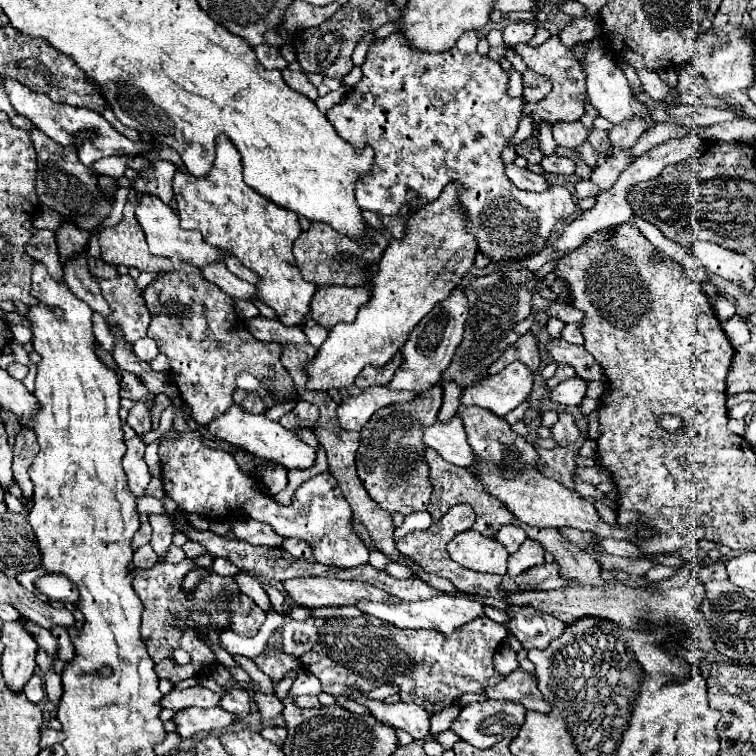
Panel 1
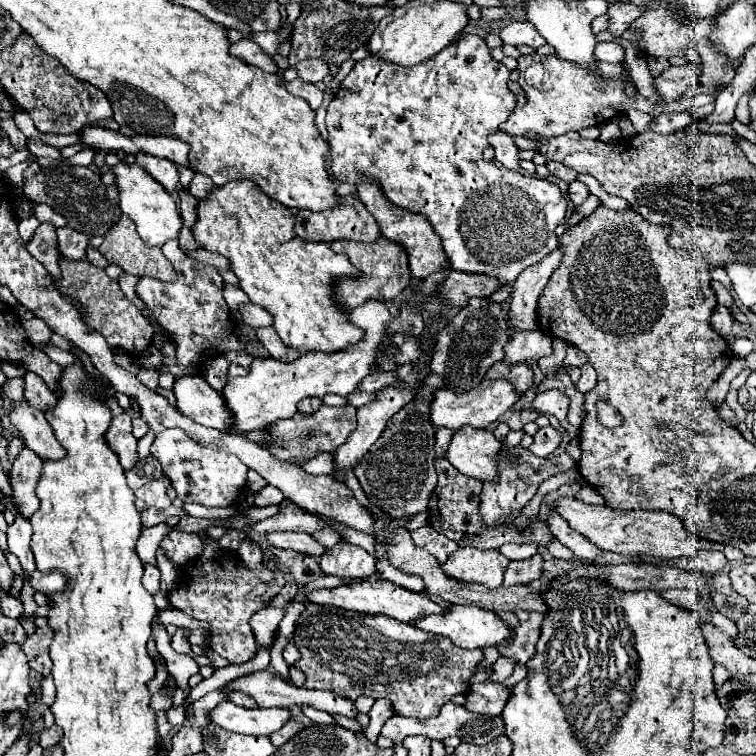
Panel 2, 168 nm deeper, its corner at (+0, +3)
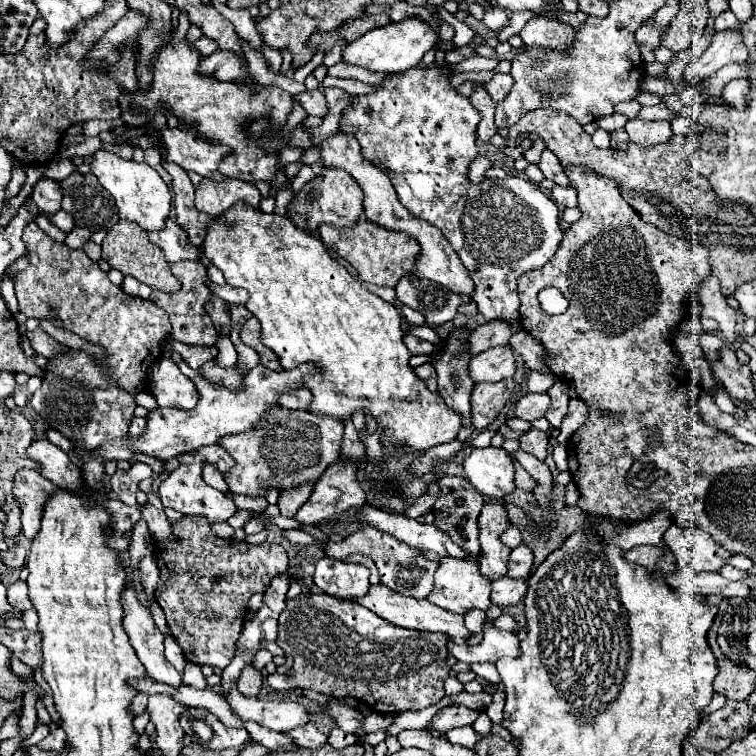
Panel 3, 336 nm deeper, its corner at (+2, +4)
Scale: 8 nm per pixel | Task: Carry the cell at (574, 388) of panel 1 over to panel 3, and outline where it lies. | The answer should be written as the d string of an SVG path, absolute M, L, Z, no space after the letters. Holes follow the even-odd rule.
M526 394L516 404L516 416L522 420L536 420L546 414L550 408L550 396L548 394Z

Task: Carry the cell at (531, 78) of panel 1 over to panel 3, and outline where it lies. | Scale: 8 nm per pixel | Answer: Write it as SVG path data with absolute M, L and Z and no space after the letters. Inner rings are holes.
M494 74L494 78L492 78L484 88L488 90L490 98L492 98L496 104L500 104L500 102L506 100L512 84L514 84L514 78L512 78L510 74Z

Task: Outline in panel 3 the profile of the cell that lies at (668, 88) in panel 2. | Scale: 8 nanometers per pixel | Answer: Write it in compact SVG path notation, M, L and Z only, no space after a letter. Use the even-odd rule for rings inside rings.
M738 26L736 30L714 34L710 48L706 48L706 52L702 52L702 56L694 60L694 72L700 78L708 78L724 64L730 62L744 64L746 58L748 58L748 48L744 46L742 40L742 26Z

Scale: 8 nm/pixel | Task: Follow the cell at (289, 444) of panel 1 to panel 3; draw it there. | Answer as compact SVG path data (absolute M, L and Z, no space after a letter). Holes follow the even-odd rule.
M160 358L150 366L150 390L158 406L192 410L198 404L198 390L194 382L180 372L170 358Z

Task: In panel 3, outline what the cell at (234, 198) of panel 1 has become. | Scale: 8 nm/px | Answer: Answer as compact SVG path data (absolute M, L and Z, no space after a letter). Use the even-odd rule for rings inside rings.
M238 200L234 206L230 206L222 216L216 216L208 226L206 226L206 236L204 236L204 242L202 242L202 254L216 266L224 272L224 278L230 286L236 286L236 288L246 288L248 294L250 294L250 300L246 304L246 308L260 320L262 324L262 344L266 344L268 348L272 348L278 358L280 358L280 364L282 368L290 370L290 368L296 368L300 362L314 362L322 374L316 374L312 378L306 378L304 380L304 386L312 390L312 404L310 404L310 412L314 414L330 414L338 420L344 420L348 418L354 410L368 410L372 412L372 416L376 418L378 424L382 424L384 428L384 438L388 442L394 442L394 444L408 444L412 446L414 450L426 450L426 448L432 448L432 446L438 446L438 444L444 444L444 442L452 442L456 440L458 432L462 430L462 414L458 414L456 410L448 408L446 402L442 400L440 394L434 394L428 390L426 382L422 382L414 370L408 366L408 360L410 360L410 352L404 348L404 330L402 330L402 316L400 312L394 308L394 304L382 300L380 296L376 296L372 290L368 290L360 280L356 280L336 258L332 258L332 254L328 252L328 248L324 246L322 240L310 236L308 232L304 230L298 230L290 218L286 216L280 216L276 212L272 214L266 214L266 212L260 212L260 208L252 208L250 204L242 204L242 200Z

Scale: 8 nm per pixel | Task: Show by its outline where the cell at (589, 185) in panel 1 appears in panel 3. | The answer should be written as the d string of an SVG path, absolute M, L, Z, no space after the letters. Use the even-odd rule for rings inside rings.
M554 186L552 198L562 206L578 206L578 192L574 186Z

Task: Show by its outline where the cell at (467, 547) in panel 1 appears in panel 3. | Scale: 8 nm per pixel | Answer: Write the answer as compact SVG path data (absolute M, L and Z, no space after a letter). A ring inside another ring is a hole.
M444 558L440 560L440 566L434 574L434 588L432 592L426 596L428 602L464 614L470 608L480 608L480 610L488 610L490 606L490 580L482 574L480 566L474 560L464 560L464 558Z

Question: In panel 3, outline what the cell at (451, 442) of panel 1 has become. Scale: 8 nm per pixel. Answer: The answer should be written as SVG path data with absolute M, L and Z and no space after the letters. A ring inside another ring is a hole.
M474 448L462 466L476 490L490 498L504 498L516 488L514 466L504 448Z

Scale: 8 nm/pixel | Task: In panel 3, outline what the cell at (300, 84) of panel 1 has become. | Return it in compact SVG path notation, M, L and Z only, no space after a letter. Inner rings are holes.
M306 90L302 94L296 94L294 98L300 102L300 106L306 110L308 116L320 116L320 118L324 118L326 112L328 112L324 94L320 90L312 90L312 92Z

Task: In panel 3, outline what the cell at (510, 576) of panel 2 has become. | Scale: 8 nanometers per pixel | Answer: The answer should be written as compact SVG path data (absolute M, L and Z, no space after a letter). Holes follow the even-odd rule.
M504 574L502 578L494 580L492 582L492 602L498 604L498 606L510 606L510 604L516 604L520 598L524 598L528 590L528 584L526 584L526 578L512 578L508 574Z

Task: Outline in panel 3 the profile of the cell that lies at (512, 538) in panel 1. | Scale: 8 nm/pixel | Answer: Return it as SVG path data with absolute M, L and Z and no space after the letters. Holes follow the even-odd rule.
M526 544L516 546L508 556L508 574L528 578L532 572L532 550Z

